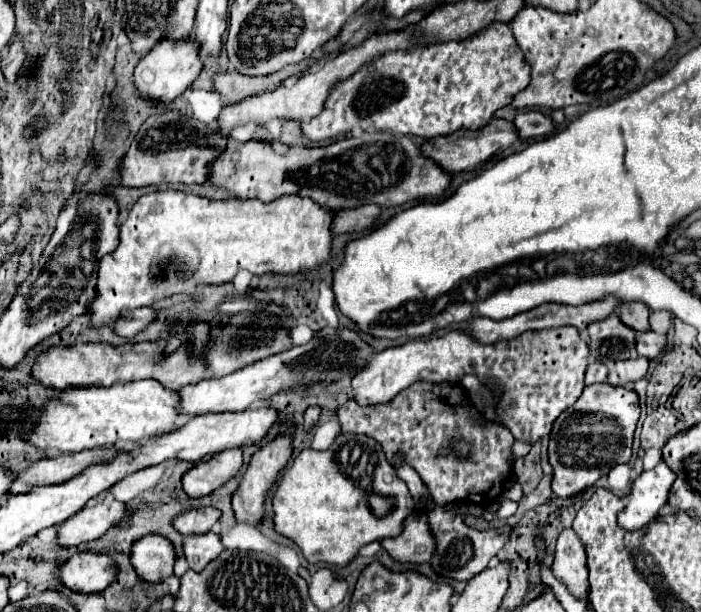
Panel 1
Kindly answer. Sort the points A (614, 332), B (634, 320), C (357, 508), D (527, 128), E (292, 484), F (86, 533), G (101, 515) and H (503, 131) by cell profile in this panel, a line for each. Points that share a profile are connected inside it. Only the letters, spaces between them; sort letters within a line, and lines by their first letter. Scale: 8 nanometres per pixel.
A
B
C E
D
F G
H

